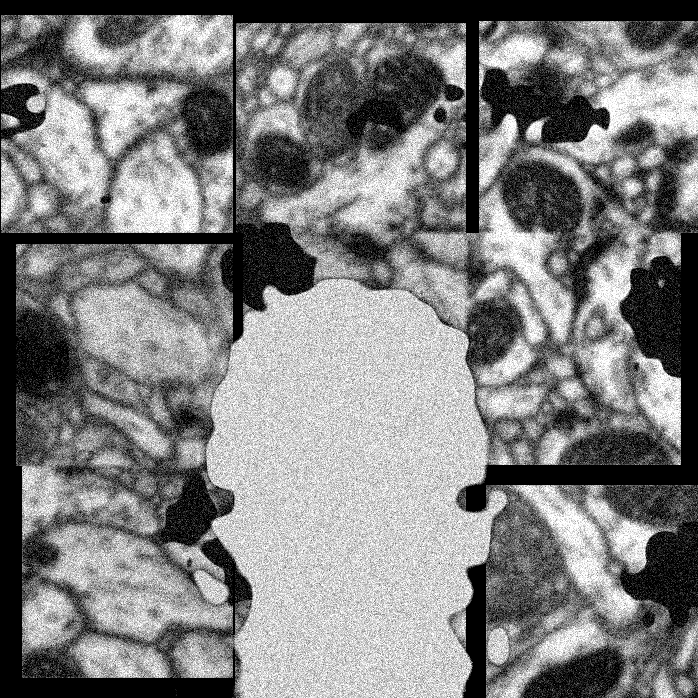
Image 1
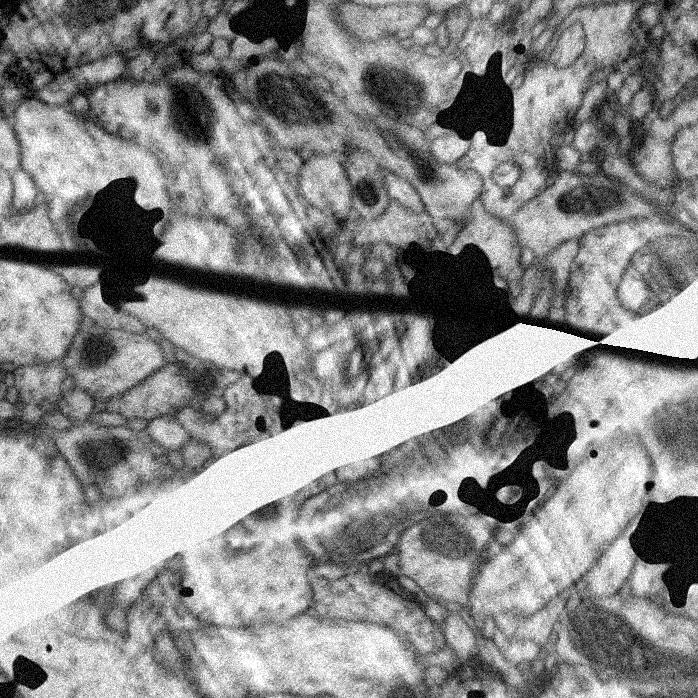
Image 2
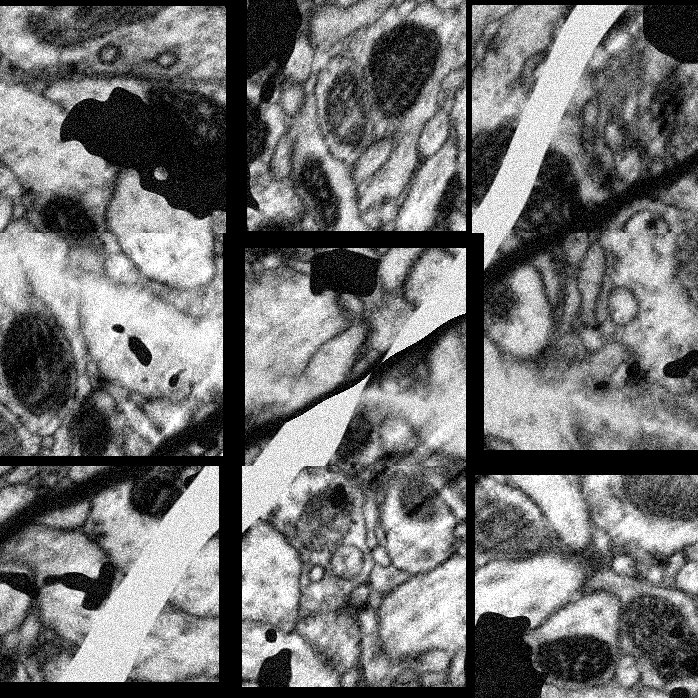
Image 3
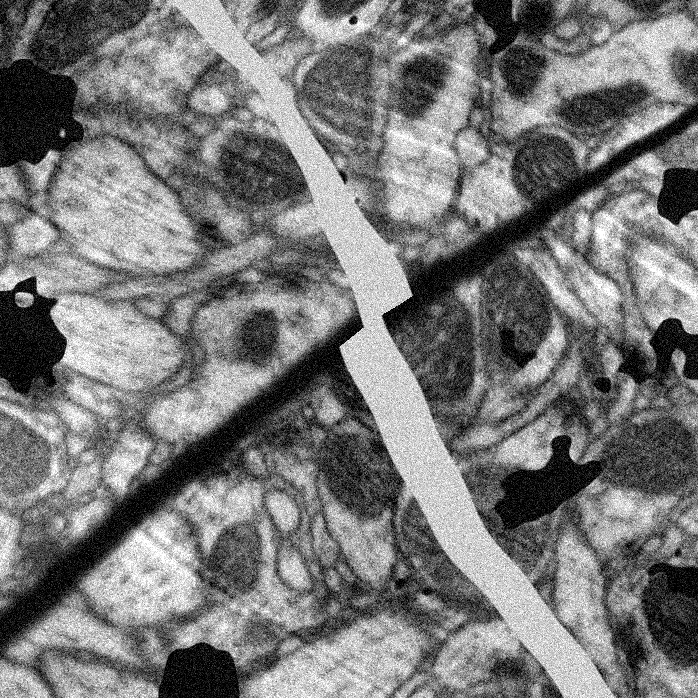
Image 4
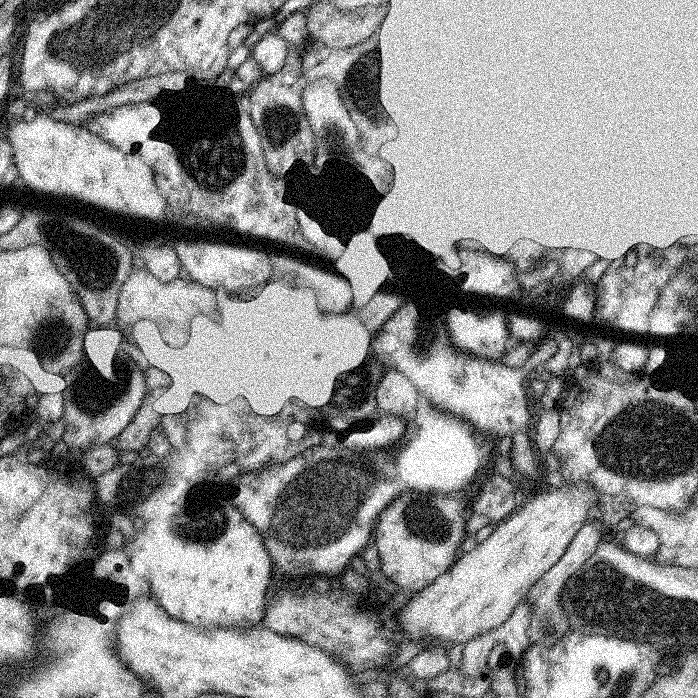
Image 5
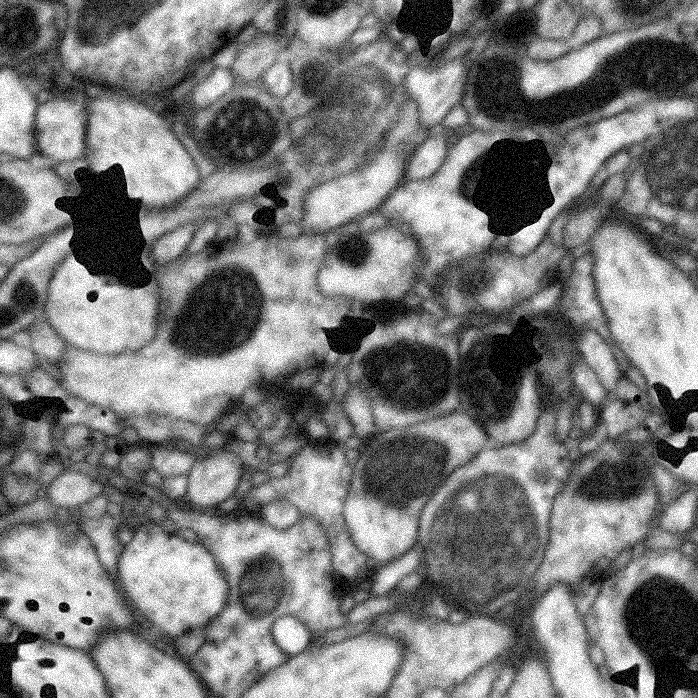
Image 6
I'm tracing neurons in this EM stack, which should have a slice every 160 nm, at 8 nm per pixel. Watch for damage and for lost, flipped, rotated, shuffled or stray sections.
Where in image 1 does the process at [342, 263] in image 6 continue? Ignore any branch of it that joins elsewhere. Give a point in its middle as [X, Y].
[458, 237]

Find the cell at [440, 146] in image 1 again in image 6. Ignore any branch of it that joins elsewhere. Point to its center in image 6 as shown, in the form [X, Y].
[430, 155]

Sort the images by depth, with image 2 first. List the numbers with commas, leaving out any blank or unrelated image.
2, 5, 3, 1, 4, 6

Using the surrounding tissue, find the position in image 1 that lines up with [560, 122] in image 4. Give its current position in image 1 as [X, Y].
[553, 152]

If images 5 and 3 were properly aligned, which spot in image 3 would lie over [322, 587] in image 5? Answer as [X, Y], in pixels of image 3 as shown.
[344, 578]

